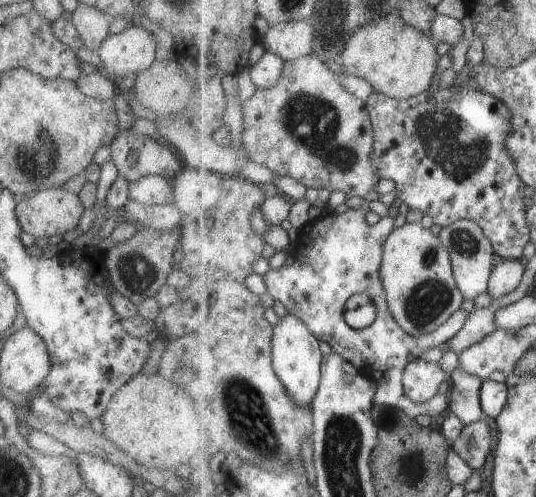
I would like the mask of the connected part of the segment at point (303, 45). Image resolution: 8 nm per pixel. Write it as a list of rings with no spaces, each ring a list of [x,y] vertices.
[[[289,22],[282,25],[270,25],[263,39],[267,51],[276,53],[285,60],[292,60],[310,53],[308,33],[305,24]]]

